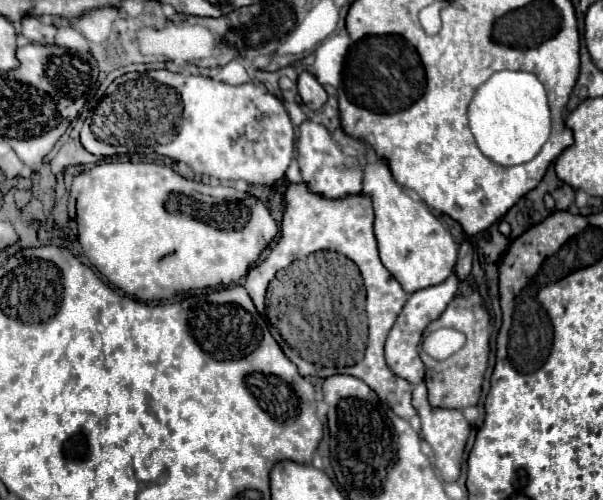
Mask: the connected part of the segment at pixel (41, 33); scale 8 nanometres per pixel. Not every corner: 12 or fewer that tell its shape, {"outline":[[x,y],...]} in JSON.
{"outline":[[24,16],[20,34],[30,42],[54,44],[54,26]]}

